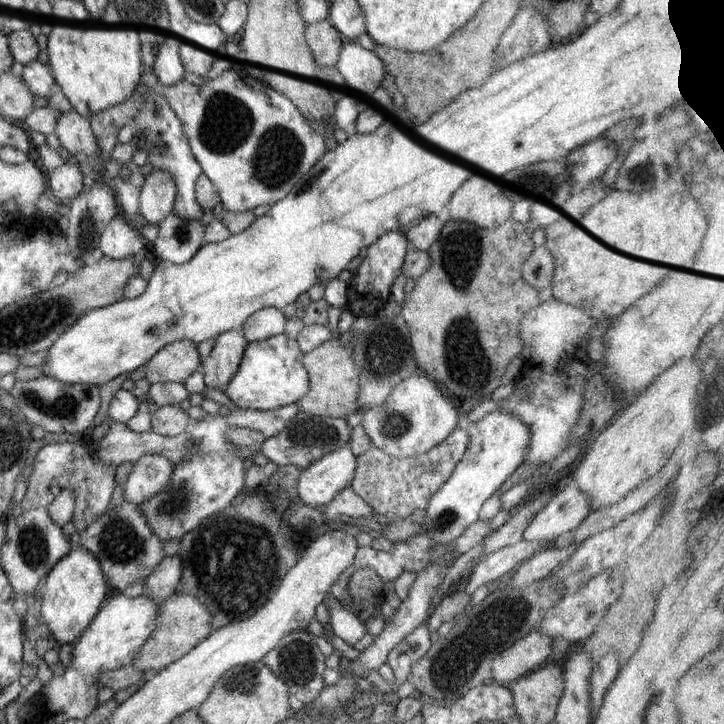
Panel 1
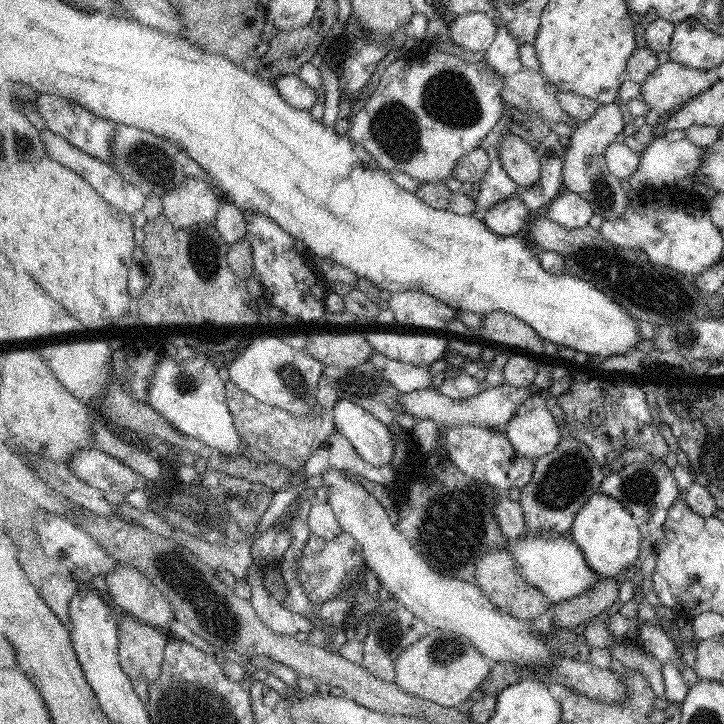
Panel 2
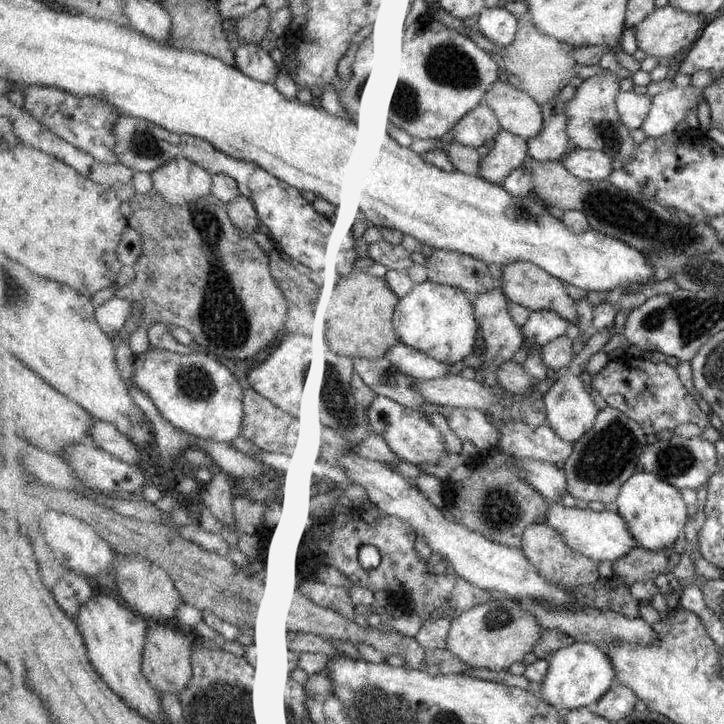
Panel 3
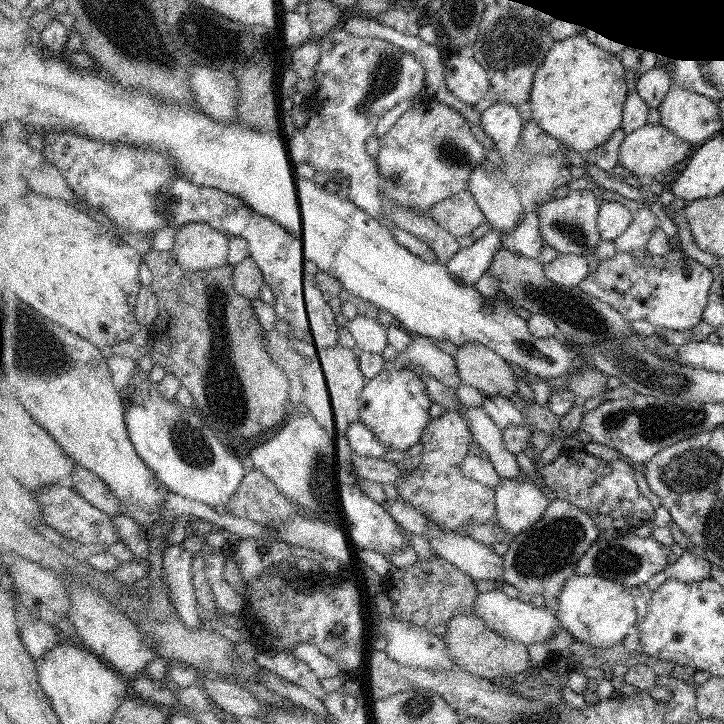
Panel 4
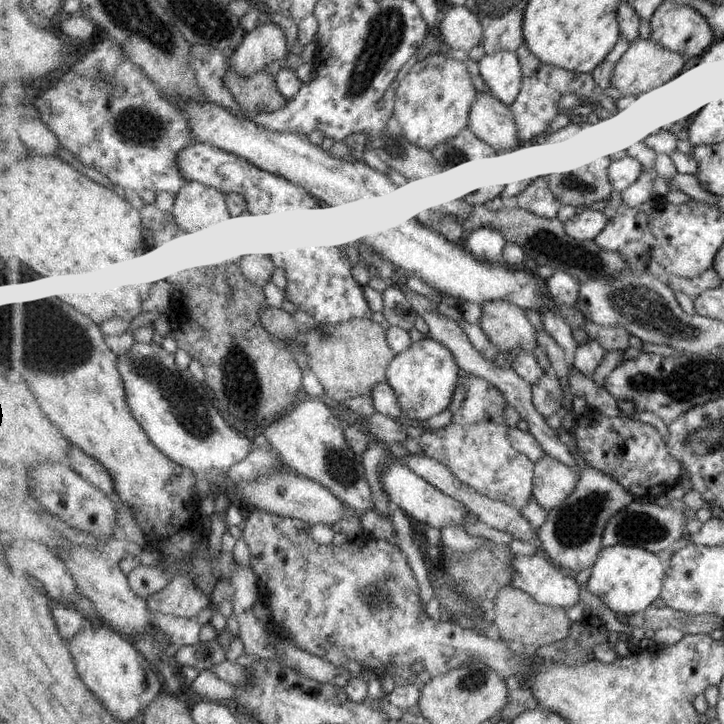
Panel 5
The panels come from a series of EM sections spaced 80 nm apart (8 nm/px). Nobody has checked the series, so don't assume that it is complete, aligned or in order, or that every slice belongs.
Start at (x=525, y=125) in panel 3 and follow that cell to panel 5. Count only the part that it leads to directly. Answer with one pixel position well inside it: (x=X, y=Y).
(x=494, y=121)

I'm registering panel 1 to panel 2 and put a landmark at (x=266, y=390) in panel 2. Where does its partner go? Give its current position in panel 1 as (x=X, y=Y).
(x=417, y=447)

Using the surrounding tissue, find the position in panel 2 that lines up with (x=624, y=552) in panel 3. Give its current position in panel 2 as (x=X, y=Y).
(x=574, y=585)

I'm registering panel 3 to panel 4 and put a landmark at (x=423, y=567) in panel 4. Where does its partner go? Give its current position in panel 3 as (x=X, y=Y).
(x=489, y=481)

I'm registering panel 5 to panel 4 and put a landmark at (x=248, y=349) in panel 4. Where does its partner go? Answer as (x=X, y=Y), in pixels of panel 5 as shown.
(x=261, y=331)

